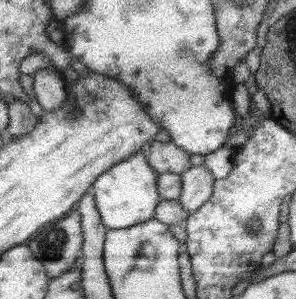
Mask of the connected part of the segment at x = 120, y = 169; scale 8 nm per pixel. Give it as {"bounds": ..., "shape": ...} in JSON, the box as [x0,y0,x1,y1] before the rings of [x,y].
{"bounds":[91,151,161,230],"shape":[[[142,151],[131,154],[129,158],[113,164],[109,170],[100,174],[92,184],[91,193],[101,222],[111,230],[129,228],[148,221],[155,215],[155,207],[161,200],[157,192],[157,172],[149,166]]]}

